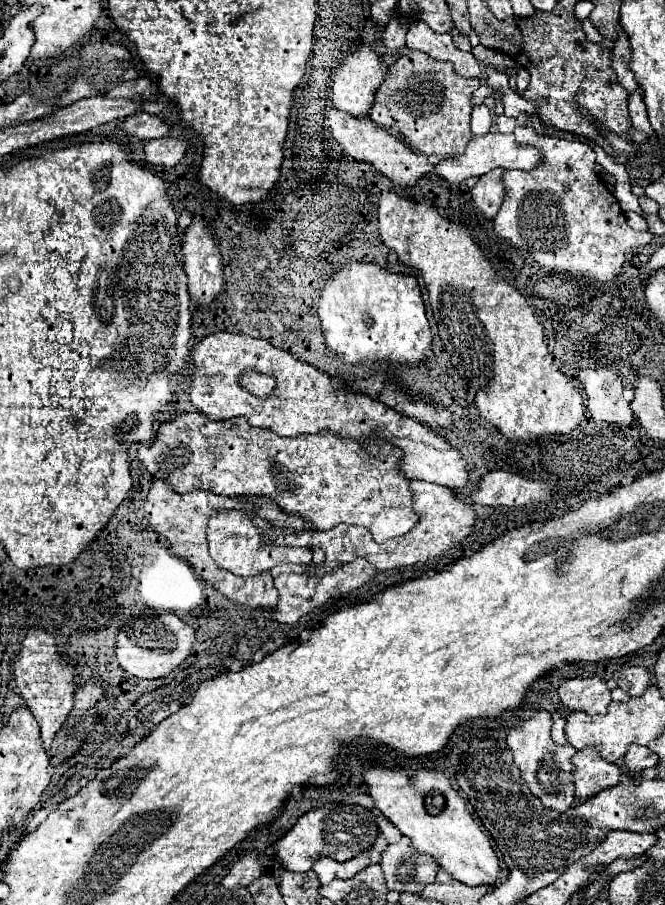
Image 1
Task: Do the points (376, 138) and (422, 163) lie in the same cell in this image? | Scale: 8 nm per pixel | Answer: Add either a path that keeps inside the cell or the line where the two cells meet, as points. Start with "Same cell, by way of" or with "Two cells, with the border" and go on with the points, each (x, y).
Same cell, by way of (394, 158), (414, 161)

